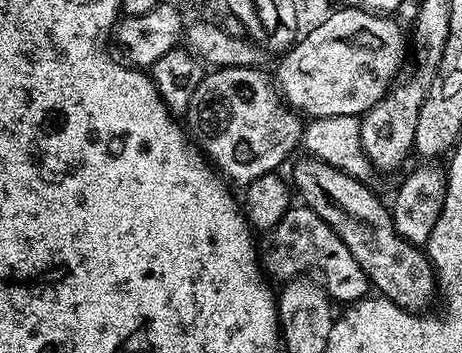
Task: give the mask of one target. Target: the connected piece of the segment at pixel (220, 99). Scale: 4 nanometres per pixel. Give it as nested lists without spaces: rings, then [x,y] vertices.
[[[222,66],[209,69],[207,73],[205,73],[202,81],[198,84],[198,88],[194,88],[194,96],[190,100],[186,111],[186,119],[188,118],[186,126],[196,145],[200,147],[204,157],[211,161],[213,167],[236,188],[247,188],[254,180],[258,180],[258,176],[277,173],[277,171],[281,169],[279,166],[291,156],[292,149],[294,149],[295,146],[297,149],[297,147],[301,145],[304,137],[305,123],[302,121],[301,115],[285,103],[275,81],[273,81],[269,75],[267,78],[262,71],[263,69],[255,66]]]

